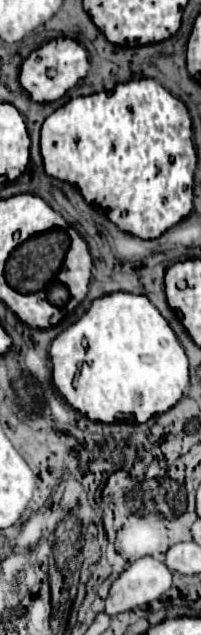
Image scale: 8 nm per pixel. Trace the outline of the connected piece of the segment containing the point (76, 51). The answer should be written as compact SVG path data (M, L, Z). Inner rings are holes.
M60 38L60 40L50 40L38 50L34 50L20 66L20 86L30 94L34 102L54 102L62 98L70 88L74 88L88 72L88 58L86 50L70 40L70 38Z

